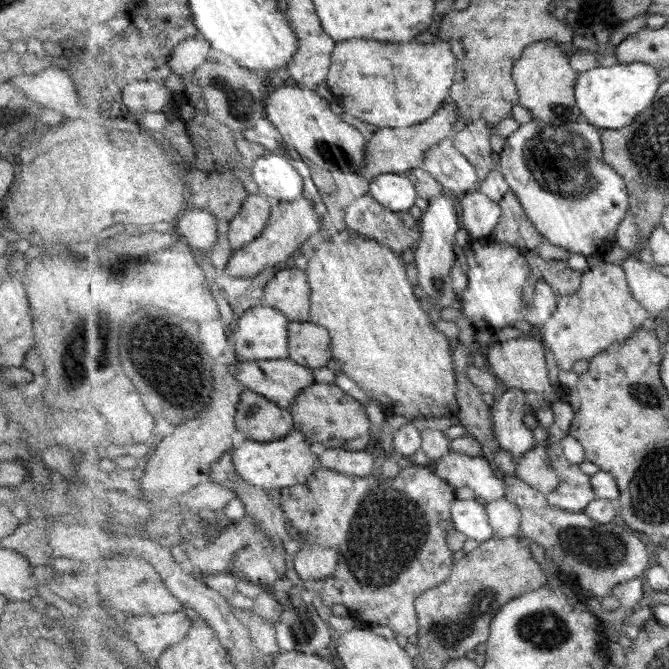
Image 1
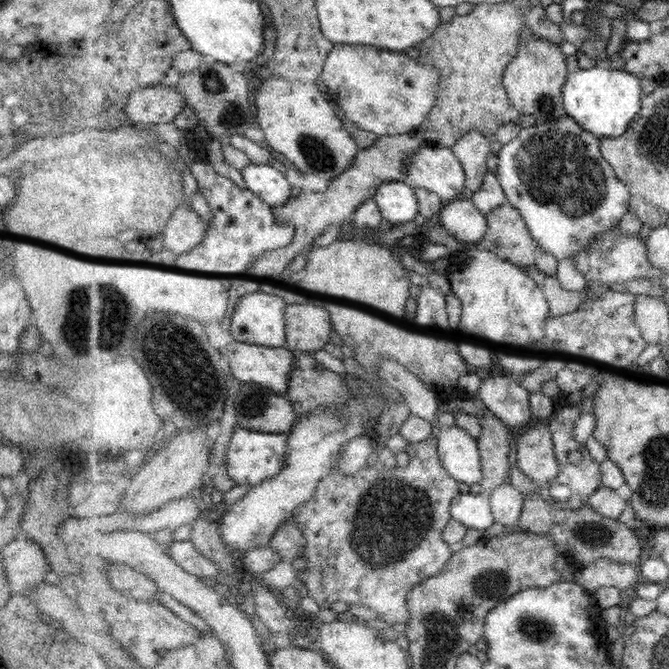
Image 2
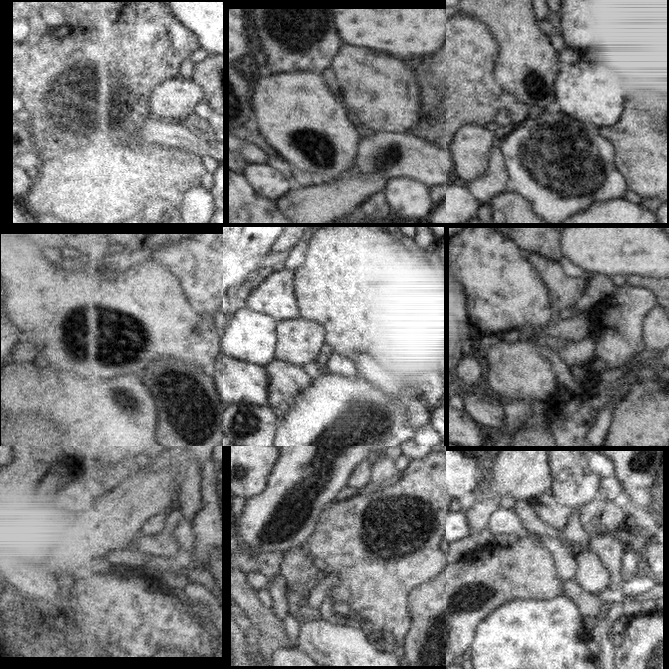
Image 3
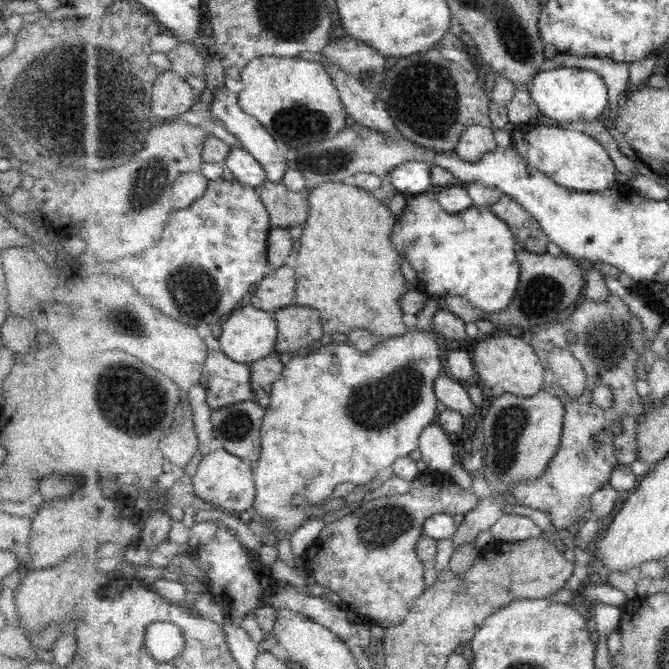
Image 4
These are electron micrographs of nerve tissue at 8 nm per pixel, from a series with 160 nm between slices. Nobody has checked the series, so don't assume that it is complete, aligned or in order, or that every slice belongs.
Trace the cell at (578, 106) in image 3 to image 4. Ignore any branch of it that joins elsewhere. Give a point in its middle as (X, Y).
(571, 94)

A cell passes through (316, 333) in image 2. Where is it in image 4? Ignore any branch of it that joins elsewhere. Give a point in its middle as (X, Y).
(299, 327)

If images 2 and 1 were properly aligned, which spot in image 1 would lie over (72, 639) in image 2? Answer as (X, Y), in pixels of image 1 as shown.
(71, 642)

